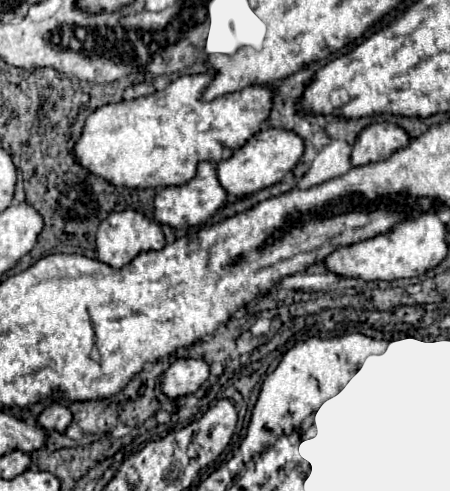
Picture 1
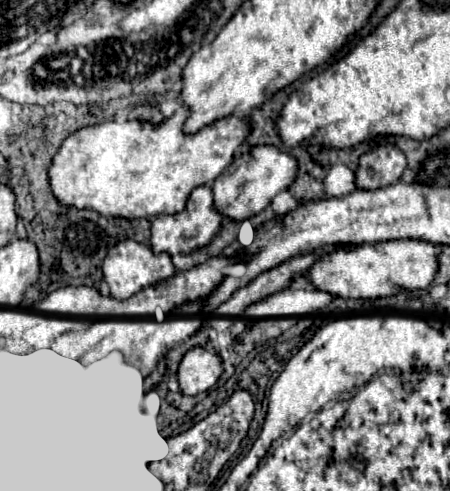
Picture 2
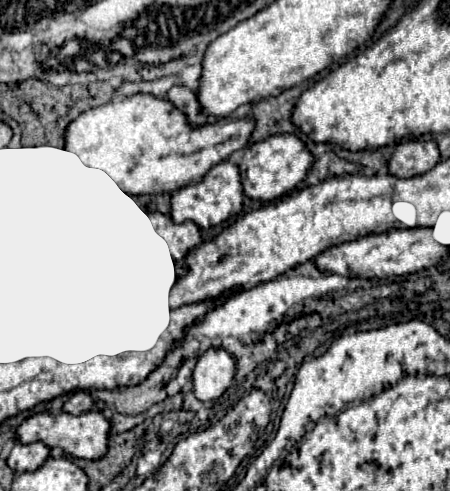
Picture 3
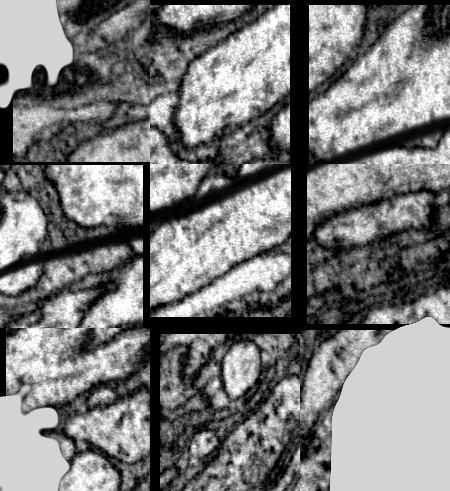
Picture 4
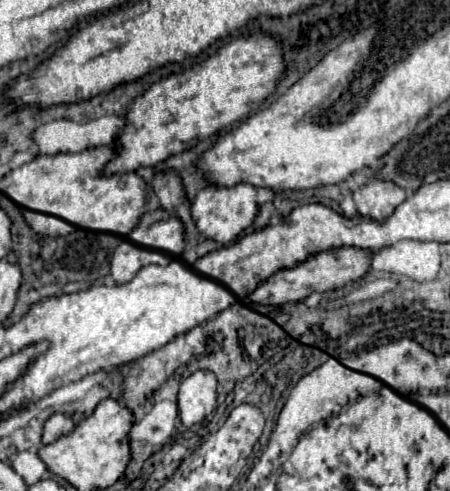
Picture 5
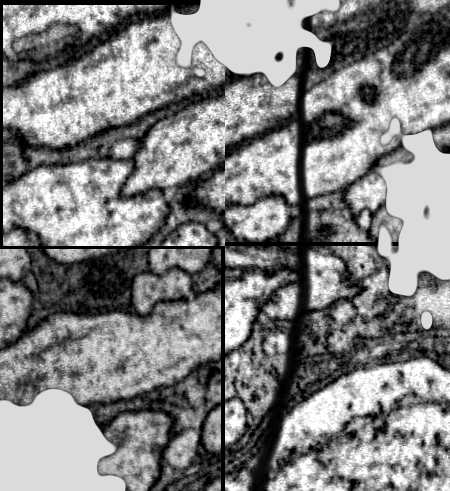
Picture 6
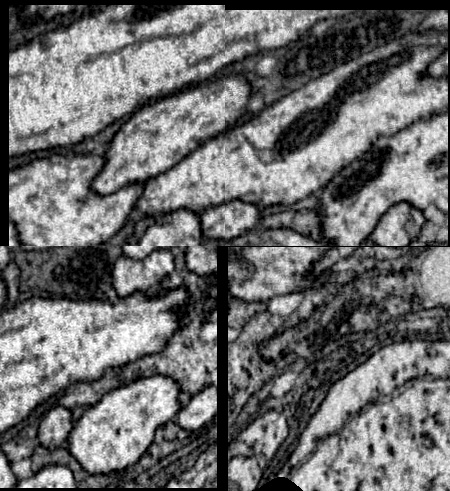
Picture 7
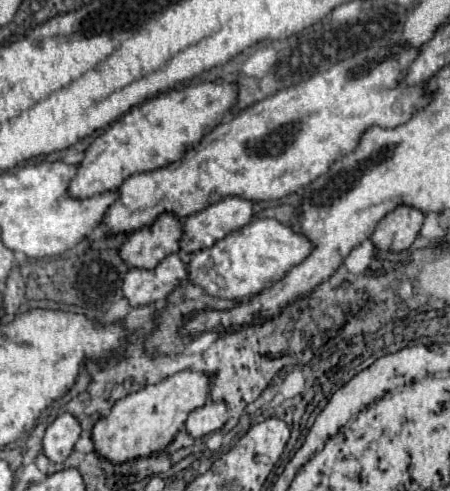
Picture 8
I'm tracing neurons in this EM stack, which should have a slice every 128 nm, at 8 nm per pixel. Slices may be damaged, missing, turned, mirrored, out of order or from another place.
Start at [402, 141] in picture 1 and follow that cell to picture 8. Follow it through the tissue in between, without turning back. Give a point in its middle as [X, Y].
[396, 232]

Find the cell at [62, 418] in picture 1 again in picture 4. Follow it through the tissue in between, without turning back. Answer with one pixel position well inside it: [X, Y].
[105, 395]

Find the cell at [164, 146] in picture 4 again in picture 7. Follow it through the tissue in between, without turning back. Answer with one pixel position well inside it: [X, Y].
[50, 200]

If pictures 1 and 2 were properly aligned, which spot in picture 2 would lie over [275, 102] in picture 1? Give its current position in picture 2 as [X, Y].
[276, 113]

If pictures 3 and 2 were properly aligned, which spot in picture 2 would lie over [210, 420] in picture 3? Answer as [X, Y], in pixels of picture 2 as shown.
[196, 421]

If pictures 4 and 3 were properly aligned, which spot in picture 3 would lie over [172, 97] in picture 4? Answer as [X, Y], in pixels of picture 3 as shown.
[179, 78]

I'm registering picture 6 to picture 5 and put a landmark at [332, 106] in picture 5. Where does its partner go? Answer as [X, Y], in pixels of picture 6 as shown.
[352, 113]

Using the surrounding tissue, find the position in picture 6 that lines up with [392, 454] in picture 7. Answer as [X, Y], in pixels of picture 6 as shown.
[377, 477]

